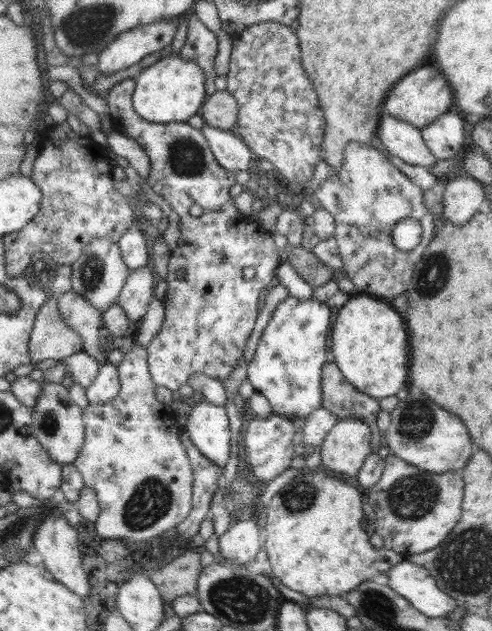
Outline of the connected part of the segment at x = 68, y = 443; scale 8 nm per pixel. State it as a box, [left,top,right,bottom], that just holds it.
[32,383,85,466]

